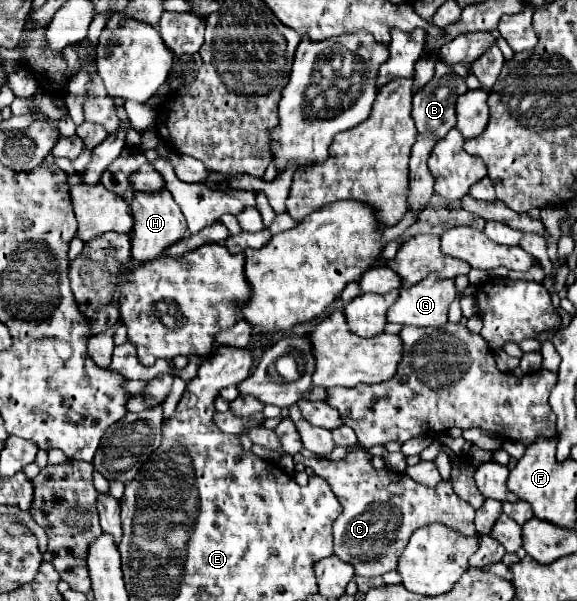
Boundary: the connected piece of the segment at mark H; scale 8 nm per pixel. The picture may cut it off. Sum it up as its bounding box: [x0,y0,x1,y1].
[131,189,187,263]

